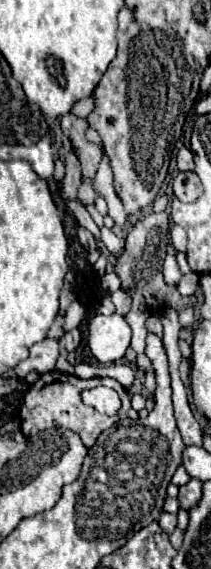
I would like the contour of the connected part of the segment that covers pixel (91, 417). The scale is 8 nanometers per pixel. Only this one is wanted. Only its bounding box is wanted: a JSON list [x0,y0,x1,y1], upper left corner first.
[20,371,130,447]

